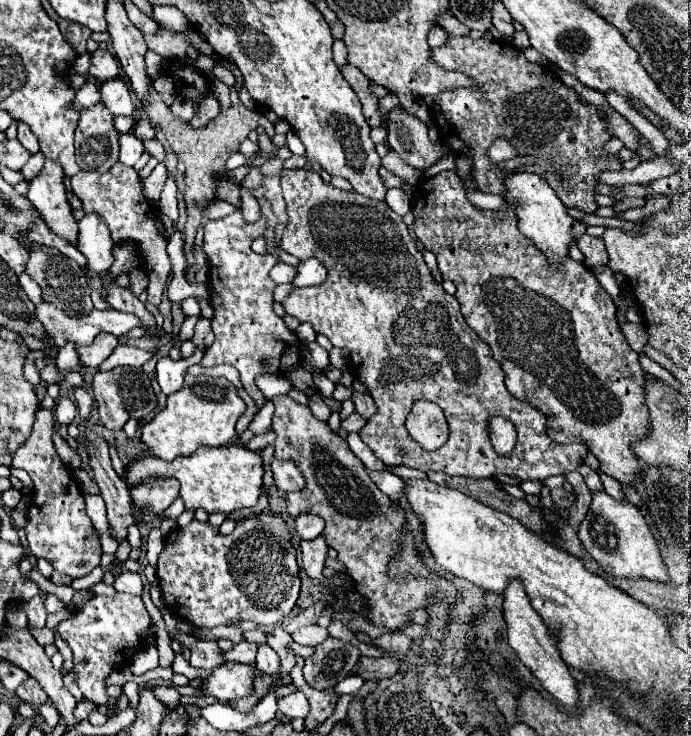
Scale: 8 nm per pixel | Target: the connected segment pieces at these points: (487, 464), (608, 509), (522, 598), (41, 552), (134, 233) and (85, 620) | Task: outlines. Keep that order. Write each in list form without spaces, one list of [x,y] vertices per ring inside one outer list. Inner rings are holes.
[[[305,169],[281,173],[281,193],[287,203],[289,217],[279,243],[281,249],[297,259],[317,257],[329,271],[325,283],[291,291],[287,301],[283,301],[285,313],[301,323],[311,323],[315,333],[329,337],[335,347],[349,353],[349,367],[353,369],[353,375],[365,383],[377,405],[377,413],[365,423],[359,435],[383,463],[415,467],[421,471],[441,471],[451,477],[459,475],[471,479],[491,479],[507,473],[521,481],[543,481],[551,475],[565,475],[583,463],[583,457],[589,453],[587,445],[559,445],[551,441],[545,427],[545,415],[507,391],[505,371],[493,359],[489,345],[483,343],[483,339],[461,319],[455,295],[445,293],[433,279],[405,223],[395,211],[389,209],[387,203],[325,185],[315,171],[307,173]],[[419,399],[433,401],[445,411],[449,439],[437,451],[421,449],[405,431],[405,417],[409,415],[411,405]],[[493,415],[501,415],[517,427],[517,445],[511,455],[497,455],[489,443],[487,421]]]
[[[593,493],[593,503],[589,507],[587,517],[579,525],[577,537],[583,549],[611,577],[673,583],[643,513],[629,501],[615,501],[607,493]]]
[[[519,579],[509,581],[503,591],[503,619],[507,623],[507,641],[519,655],[521,663],[531,669],[531,673],[539,679],[541,687],[551,693],[565,709],[575,709],[579,703],[577,681],[573,679],[567,663],[561,659],[561,653],[557,649],[557,637],[551,633],[549,627],[545,627],[543,617],[531,607],[525,587]]]
[[[39,409],[31,437],[13,455],[13,467],[27,471],[33,481],[33,507],[29,507],[27,511],[25,525],[29,553],[35,559],[47,559],[55,571],[77,579],[89,575],[89,571],[101,563],[103,551],[99,545],[99,537],[91,525],[91,519],[85,513],[83,493],[77,487],[77,481],[71,477],[69,467],[55,451],[51,439],[53,433],[53,411]]]
[[[115,163],[113,169],[103,175],[97,171],[79,171],[77,175],[71,177],[71,189],[81,197],[85,213],[97,213],[105,219],[105,223],[111,229],[113,241],[127,239],[127,241],[137,243],[139,255],[143,259],[143,267],[149,275],[149,287],[147,287],[149,297],[147,299],[149,299],[149,303],[159,305],[163,291],[167,287],[169,273],[171,273],[171,261],[165,251],[167,239],[155,227],[157,209],[143,197],[143,189],[141,189],[137,171],[133,167],[127,167],[121,163]]]
[[[115,593],[111,597],[91,597],[71,619],[59,623],[57,631],[61,639],[73,651],[73,671],[77,673],[77,685],[85,699],[105,705],[109,695],[105,691],[105,679],[113,667],[127,665],[129,659],[143,647],[143,631],[151,625],[151,617],[137,595]]]

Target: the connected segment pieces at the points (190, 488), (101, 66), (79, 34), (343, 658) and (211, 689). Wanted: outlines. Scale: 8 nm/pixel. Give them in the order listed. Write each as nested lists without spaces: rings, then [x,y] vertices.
[[[227,445],[227,447],[210,448],[202,446],[193,453],[191,457],[177,457],[177,461],[161,461],[157,457],[149,459],[139,459],[127,469],[127,483],[129,485],[141,485],[147,477],[151,475],[165,475],[165,477],[175,477],[181,483],[181,499],[185,501],[185,509],[205,509],[207,513],[231,513],[235,509],[243,507],[253,507],[257,505],[259,497],[263,495],[263,459],[259,451],[251,451],[245,445]]]
[[[97,49],[97,51],[93,53],[89,73],[91,73],[97,81],[109,81],[109,79],[115,79],[115,77],[119,75],[117,59],[113,57],[113,53],[103,51],[103,49]]]
[[[57,17],[57,23],[59,23],[65,39],[69,41],[69,45],[75,47],[79,55],[83,55],[85,53],[85,45],[87,45],[87,39],[91,37],[91,31],[85,29],[85,27],[81,27],[81,25],[77,25],[77,23],[65,21],[61,17]]]
[[[329,637],[315,647],[315,653],[305,659],[303,677],[313,689],[335,687],[341,679],[351,675],[359,661],[359,649],[341,639]]]
[[[225,663],[213,669],[213,675],[203,683],[203,691],[217,697],[219,701],[235,701],[247,697],[255,687],[255,679],[261,675],[263,673],[257,671],[255,665]]]

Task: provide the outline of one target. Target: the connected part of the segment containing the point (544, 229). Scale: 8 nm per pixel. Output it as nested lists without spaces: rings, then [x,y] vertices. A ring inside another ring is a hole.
[[[517,171],[505,179],[505,199],[515,205],[519,231],[525,237],[529,237],[537,245],[537,249],[541,249],[549,257],[553,267],[557,267],[559,261],[569,255],[573,225],[573,217],[565,213],[567,207],[561,203],[557,193],[549,187],[549,183],[543,177],[527,171]]]

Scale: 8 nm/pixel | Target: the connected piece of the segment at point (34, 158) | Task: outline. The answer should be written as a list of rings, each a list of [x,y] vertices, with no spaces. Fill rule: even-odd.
[[[35,153],[35,155],[31,155],[31,159],[25,163],[25,167],[21,169],[21,173],[25,175],[27,181],[31,181],[33,177],[37,177],[37,173],[41,173],[43,165],[45,165],[45,157],[43,157],[41,153]]]

